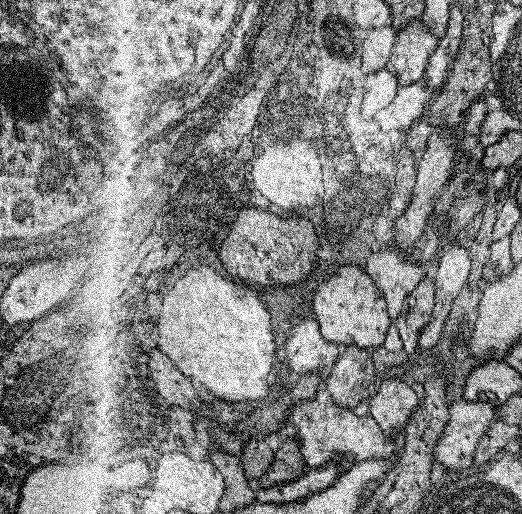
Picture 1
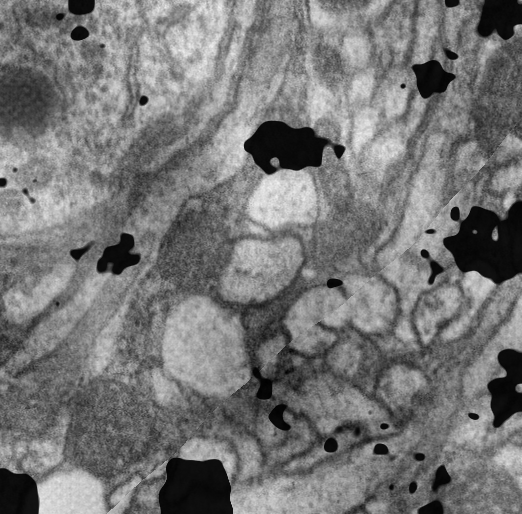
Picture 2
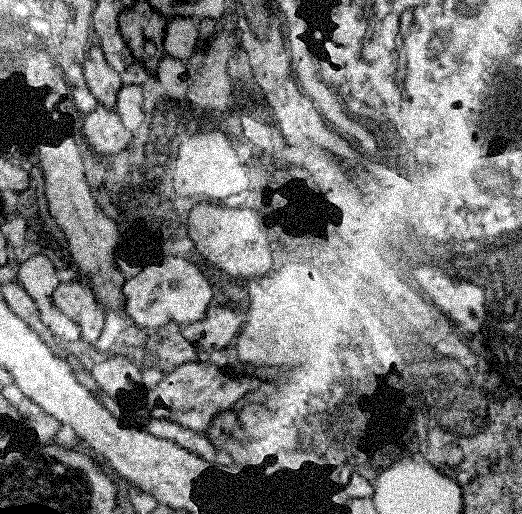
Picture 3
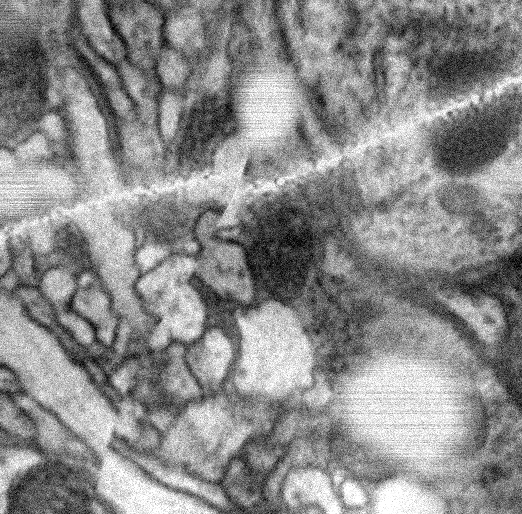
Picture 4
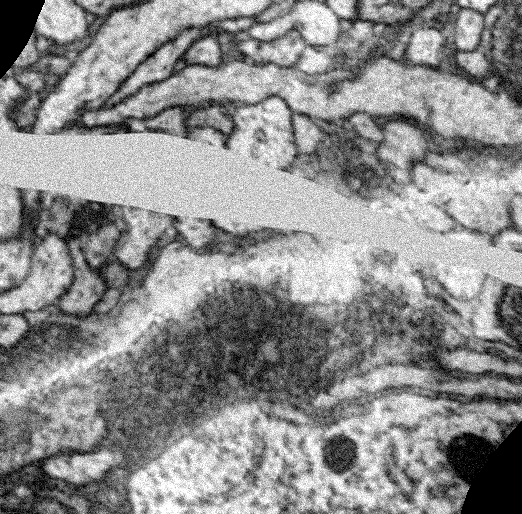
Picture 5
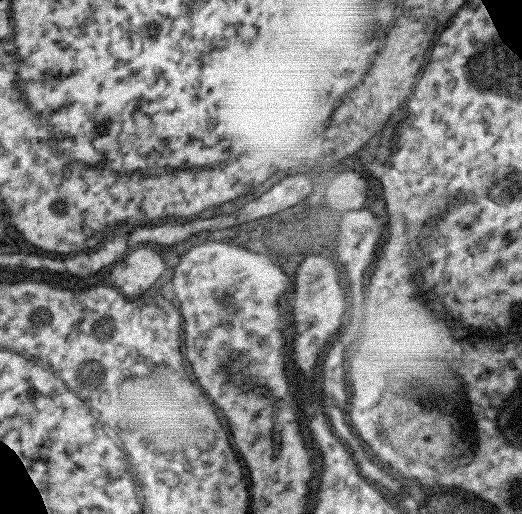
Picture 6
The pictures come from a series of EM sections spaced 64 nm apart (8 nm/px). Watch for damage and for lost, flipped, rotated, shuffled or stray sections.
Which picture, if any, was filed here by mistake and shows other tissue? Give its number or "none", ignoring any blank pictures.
6

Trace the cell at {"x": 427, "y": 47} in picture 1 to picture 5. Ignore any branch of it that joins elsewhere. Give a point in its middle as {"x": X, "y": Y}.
{"x": 423, "y": 175}

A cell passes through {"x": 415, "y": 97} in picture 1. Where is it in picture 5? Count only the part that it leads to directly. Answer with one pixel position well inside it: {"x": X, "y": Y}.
{"x": 401, "y": 142}

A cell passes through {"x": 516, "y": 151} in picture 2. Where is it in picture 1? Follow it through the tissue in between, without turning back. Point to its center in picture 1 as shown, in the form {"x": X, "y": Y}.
{"x": 497, "y": 122}

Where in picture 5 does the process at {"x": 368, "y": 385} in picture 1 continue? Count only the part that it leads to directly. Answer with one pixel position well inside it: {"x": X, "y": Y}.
{"x": 217, "y": 115}

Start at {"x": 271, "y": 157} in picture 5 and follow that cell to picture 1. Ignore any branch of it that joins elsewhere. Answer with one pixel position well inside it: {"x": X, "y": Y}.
{"x": 352, "y": 305}

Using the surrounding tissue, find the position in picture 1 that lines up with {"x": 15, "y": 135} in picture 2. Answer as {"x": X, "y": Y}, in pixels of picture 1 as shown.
{"x": 22, "y": 130}

